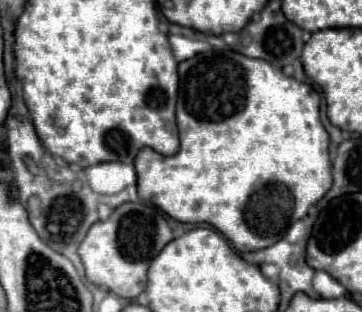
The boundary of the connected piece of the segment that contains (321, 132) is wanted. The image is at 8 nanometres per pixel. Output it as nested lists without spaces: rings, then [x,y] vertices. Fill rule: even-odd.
[[[220,50],[220,52],[208,52],[196,58],[190,58],[178,66],[180,72],[180,96],[178,96],[178,106],[176,106],[176,122],[180,130],[180,150],[168,158],[158,154],[152,148],[142,148],[134,160],[136,166],[136,176],[138,176],[138,196],[142,200],[152,202],[158,206],[162,212],[166,212],[170,218],[178,222],[190,222],[190,224],[212,224],[216,230],[220,230],[238,252],[254,252],[272,246],[280,238],[284,238],[286,230],[300,218],[308,214],[308,208],[316,204],[332,186],[332,164],[330,164],[330,154],[328,154],[328,132],[320,122],[320,96],[310,84],[298,82],[286,74],[282,74],[278,68],[274,68],[270,62],[260,60],[260,58],[248,58],[242,56],[236,50]]]

